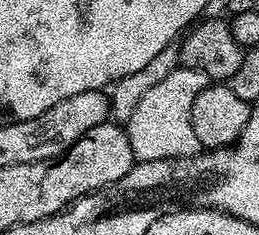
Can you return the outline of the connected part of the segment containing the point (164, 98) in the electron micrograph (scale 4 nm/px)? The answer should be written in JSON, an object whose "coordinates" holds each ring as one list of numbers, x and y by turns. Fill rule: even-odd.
{"coordinates":[[179,66,172,70,172,74,168,74,168,78,156,82,156,86,152,86,144,98,140,98,136,111,124,125,137,163,165,160,167,156,177,158,199,155,196,130,192,130,192,102,196,94,203,92,207,86,208,81,203,72],[142,146,168,146,168,152,145,152]]}

